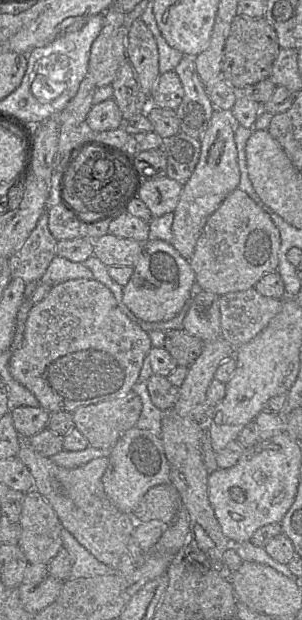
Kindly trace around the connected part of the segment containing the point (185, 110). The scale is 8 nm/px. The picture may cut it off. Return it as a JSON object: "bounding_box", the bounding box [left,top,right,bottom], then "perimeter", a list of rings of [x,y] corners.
{"bounding_box":[175,56,215,140],"perimeter":[[[183,56],[175,72],[184,90],[183,99],[176,108],[179,133],[201,140],[209,127],[215,107],[197,73],[193,58]]]}

